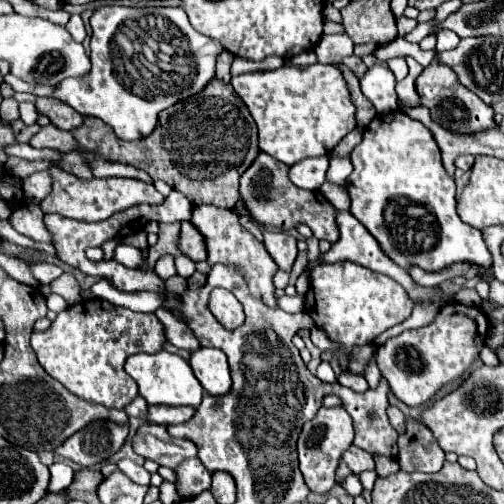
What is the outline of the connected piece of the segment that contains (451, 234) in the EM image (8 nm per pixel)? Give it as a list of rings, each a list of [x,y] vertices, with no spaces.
[[[402,111],[376,115],[364,131],[362,143],[352,151],[354,171],[346,181],[346,189],[352,199],[350,213],[376,237],[382,249],[392,261],[408,269],[412,263],[426,269],[438,271],[454,261],[474,261],[484,269],[492,267],[492,253],[482,237],[480,229],[464,223],[456,213],[456,183],[442,165],[442,153],[434,135],[420,123]]]

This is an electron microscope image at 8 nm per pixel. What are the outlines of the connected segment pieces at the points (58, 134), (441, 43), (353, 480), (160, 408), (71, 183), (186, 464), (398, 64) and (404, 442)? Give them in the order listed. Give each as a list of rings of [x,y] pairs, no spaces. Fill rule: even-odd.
[[[44,125],[32,139],[30,139],[32,147],[50,147],[50,149],[58,149],[62,153],[68,153],[70,149],[76,147],[76,141],[72,139],[70,131],[62,131],[54,125]]]
[[[442,29],[436,33],[438,37],[438,45],[436,45],[436,51],[448,51],[448,49],[454,49],[460,41],[460,37],[454,33],[454,31],[448,31],[448,29]]]
[[[348,475],[344,481],[342,481],[342,487],[352,495],[352,497],[356,497],[356,495],[360,495],[362,493],[362,483],[360,483],[360,479],[358,479],[358,475]]]
[[[150,405],[148,411],[150,411],[148,421],[152,421],[152,423],[162,423],[162,425],[186,423],[186,421],[190,421],[190,417],[194,417],[194,413],[196,413],[194,407],[166,407],[166,405]]]
[[[50,167],[48,169],[52,177],[52,191],[46,199],[40,201],[40,207],[44,213],[58,213],[68,219],[78,219],[78,221],[102,221],[122,209],[128,209],[132,205],[140,203],[150,203],[150,205],[160,205],[164,199],[152,183],[144,183],[138,179],[80,179],[74,177],[72,173],[66,173],[64,169]]]
[[[198,457],[182,461],[180,467],[176,469],[176,475],[178,475],[176,481],[178,493],[188,497],[196,497],[202,491],[208,491],[212,483],[212,473],[202,465],[202,461],[198,461]]]
[[[394,57],[394,59],[388,59],[388,61],[384,61],[384,63],[392,69],[392,73],[396,75],[398,81],[404,79],[404,75],[408,73],[408,65],[406,65],[406,61],[404,61],[402,57]]]
[[[406,421],[406,431],[398,435],[398,465],[406,473],[438,473],[444,463],[444,451],[440,449],[430,429],[414,429],[412,421]]]

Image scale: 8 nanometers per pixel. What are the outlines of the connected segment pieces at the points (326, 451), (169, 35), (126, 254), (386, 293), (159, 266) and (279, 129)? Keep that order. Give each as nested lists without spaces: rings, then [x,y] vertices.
[[[322,407],[314,419],[306,421],[298,437],[298,461],[300,461],[300,471],[304,475],[304,483],[312,493],[326,495],[334,487],[336,469],[340,465],[344,451],[352,445],[352,441],[354,441],[352,419],[344,415],[342,407],[336,407],[336,409]]]
[[[106,5],[98,7],[92,17],[92,41],[90,41],[90,61],[92,69],[86,77],[70,77],[62,81],[52,97],[68,103],[82,115],[92,115],[110,125],[116,137],[124,141],[138,141],[148,137],[156,123],[160,111],[172,107],[186,97],[200,93],[214,79],[216,57],[224,51],[220,41],[200,35],[188,21],[188,15],[180,7],[118,7]]]
[[[118,245],[116,249],[114,249],[114,257],[112,257],[114,261],[118,261],[118,263],[122,263],[122,265],[126,265],[126,267],[138,267],[138,269],[146,269],[146,265],[144,265],[144,257],[142,257],[142,251],[140,249],[136,249],[136,247],[132,247],[132,245]]]
[[[338,261],[332,265],[316,265],[312,273],[312,287],[306,293],[306,313],[314,319],[316,327],[326,331],[328,339],[336,343],[336,349],[322,353],[322,361],[338,361],[342,369],[348,369],[352,351],[374,343],[374,339],[386,329],[402,323],[412,313],[412,301],[392,277],[374,273],[362,265]]]
[[[162,255],[154,267],[154,271],[166,281],[168,277],[176,275],[176,265],[174,265],[174,257],[172,255]]]
[[[284,65],[276,71],[246,73],[232,77],[232,87],[256,121],[260,149],[282,163],[326,155],[348,131],[356,129],[356,107],[342,71],[334,65]]]

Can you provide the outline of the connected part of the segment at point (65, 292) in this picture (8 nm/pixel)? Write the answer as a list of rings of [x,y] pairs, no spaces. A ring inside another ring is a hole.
[[[64,273],[62,277],[58,277],[58,279],[52,283],[52,293],[62,295],[62,297],[64,297],[66,301],[70,301],[70,303],[82,301],[82,297],[80,297],[80,285],[78,285],[78,281],[74,279],[74,275],[70,275],[70,273]]]

